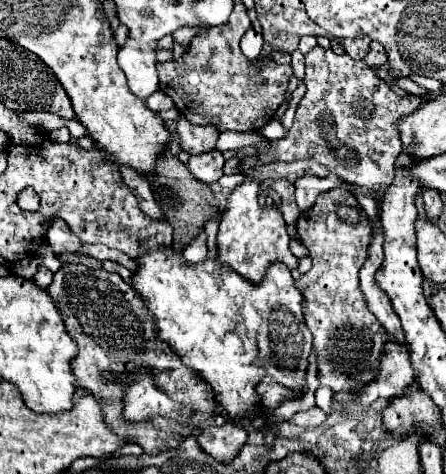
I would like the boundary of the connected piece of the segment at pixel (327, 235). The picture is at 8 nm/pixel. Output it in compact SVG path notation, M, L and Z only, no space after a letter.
M337 185L321 193L315 205L303 211L297 221L297 235L309 249L313 267L295 281L295 287L305 297L305 323L313 333L321 387L329 387L333 397L339 391L359 391L379 375L379 357L389 339L385 327L369 311L359 287L359 269L367 259L373 223L369 217L361 217L359 223L339 221L335 209L337 203L355 205L355 201L357 199L343 185Z

